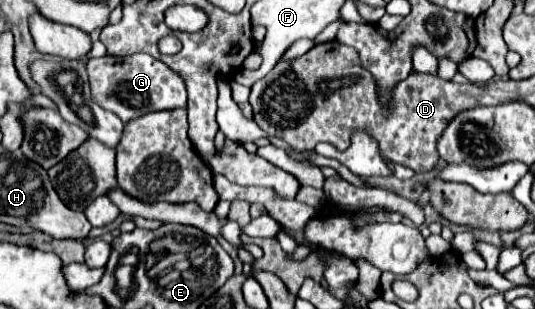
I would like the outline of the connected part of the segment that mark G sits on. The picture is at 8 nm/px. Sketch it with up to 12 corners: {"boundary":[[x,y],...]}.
{"boundary":[[146,53],[88,61],[92,99],[124,123],[186,107],[186,89]]}

